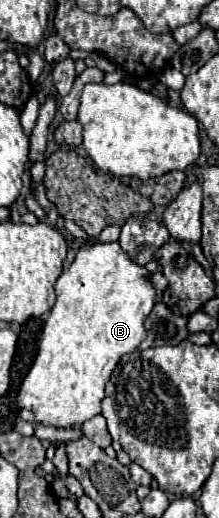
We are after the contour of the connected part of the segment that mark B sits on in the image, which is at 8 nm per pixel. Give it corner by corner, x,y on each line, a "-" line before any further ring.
93,239
91,245
83,245
73,263
61,273
55,283
57,301
39,337
37,359
19,387
19,407
31,409
39,423
53,427
79,425
101,413
99,405
103,401
103,391
113,369
125,353
137,351
139,343
145,339
145,319
155,305
157,293
151,275
153,273
149,273
143,265
137,265
131,255
127,255
119,247
117,241
101,243

